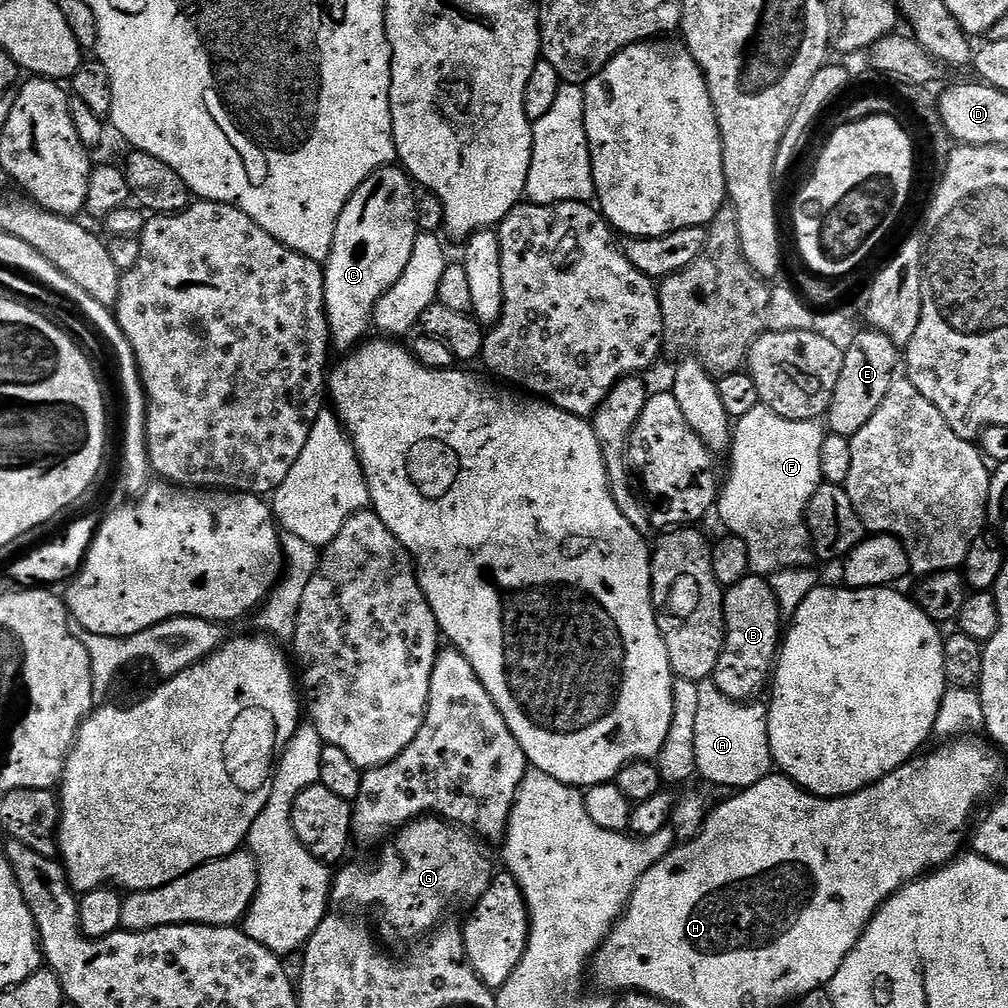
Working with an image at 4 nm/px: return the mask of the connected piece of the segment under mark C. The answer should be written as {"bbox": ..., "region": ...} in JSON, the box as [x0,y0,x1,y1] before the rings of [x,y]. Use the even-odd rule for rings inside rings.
{"bbox":[323,166,418,349],"region":[[[389,166],[366,178],[366,182],[354,190],[350,202],[346,202],[334,230],[332,249],[323,265],[324,301],[333,349],[355,349],[369,335],[376,303],[396,285],[412,261],[418,247],[417,199],[412,177],[403,167]]]}

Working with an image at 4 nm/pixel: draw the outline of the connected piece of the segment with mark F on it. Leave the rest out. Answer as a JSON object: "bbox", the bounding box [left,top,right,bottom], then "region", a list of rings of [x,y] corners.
{"bbox":[718,404,826,578],"region":[[[763,404],[754,406],[750,414],[742,414],[732,429],[732,469],[728,481],[723,481],[718,496],[720,520],[733,537],[746,544],[749,569],[755,575],[768,578],[773,572],[807,568],[813,563],[812,542],[808,538],[806,517],[810,498],[820,489],[822,474],[822,442],[826,428],[820,420],[791,420],[769,412]]]}

